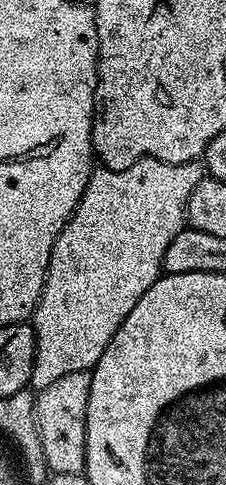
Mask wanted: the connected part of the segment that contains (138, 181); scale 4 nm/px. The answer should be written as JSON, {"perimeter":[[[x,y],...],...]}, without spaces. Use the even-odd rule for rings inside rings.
{"perimeter":[[[149,156],[134,162],[134,166],[126,166],[126,170],[100,166],[93,171],[74,214],[54,242],[48,278],[40,292],[40,305],[30,317],[36,332],[36,353],[30,381],[33,389],[46,388],[66,374],[95,368],[106,346],[110,346],[110,338],[118,334],[118,326],[126,322],[126,314],[138,306],[138,298],[142,298],[142,294],[146,294],[146,290],[160,279],[166,246],[174,242],[174,234],[185,228],[190,194],[194,194],[194,186],[205,178],[206,169],[200,160],[171,164]]]}

